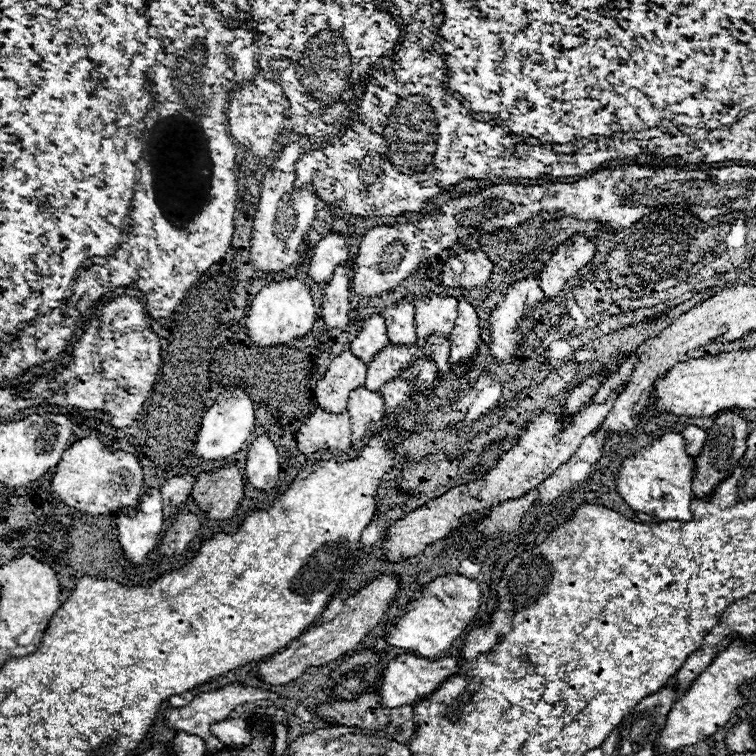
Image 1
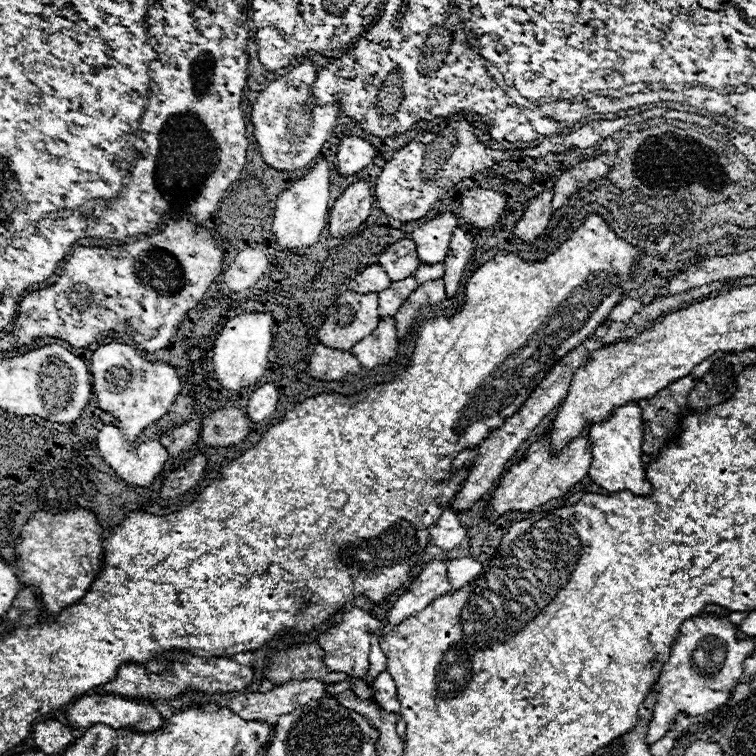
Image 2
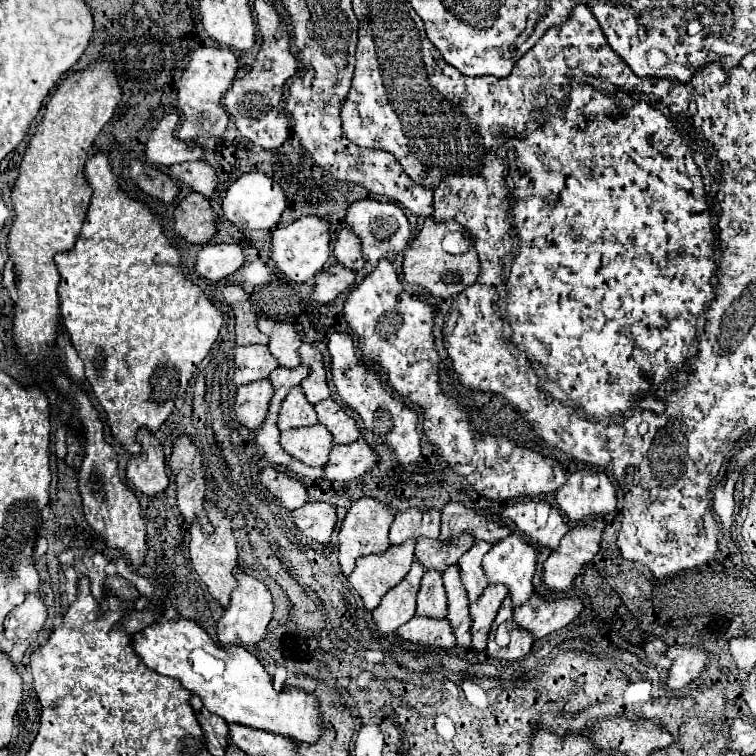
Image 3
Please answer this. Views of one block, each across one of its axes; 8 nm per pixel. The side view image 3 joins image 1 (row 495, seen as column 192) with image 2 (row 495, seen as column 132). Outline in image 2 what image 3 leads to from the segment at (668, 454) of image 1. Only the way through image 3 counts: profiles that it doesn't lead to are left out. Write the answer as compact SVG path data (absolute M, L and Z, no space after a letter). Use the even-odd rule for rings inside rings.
M638 404L618 406L612 416L600 424L590 426L590 442L592 442L592 464L588 476L608 492L630 490L636 496L648 496L652 492L652 484L646 480L646 468L642 464L642 410Z

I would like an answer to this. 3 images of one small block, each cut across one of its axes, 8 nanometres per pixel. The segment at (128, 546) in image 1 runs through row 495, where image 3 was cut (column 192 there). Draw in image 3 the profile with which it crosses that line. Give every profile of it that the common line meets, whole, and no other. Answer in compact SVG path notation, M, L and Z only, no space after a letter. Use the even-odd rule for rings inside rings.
M168 114L164 116L158 126L150 132L150 138L146 142L144 158L148 164L158 164L158 166L172 166L180 164L186 160L200 160L204 150L196 144L188 144L176 138L176 128L178 128L180 116Z

